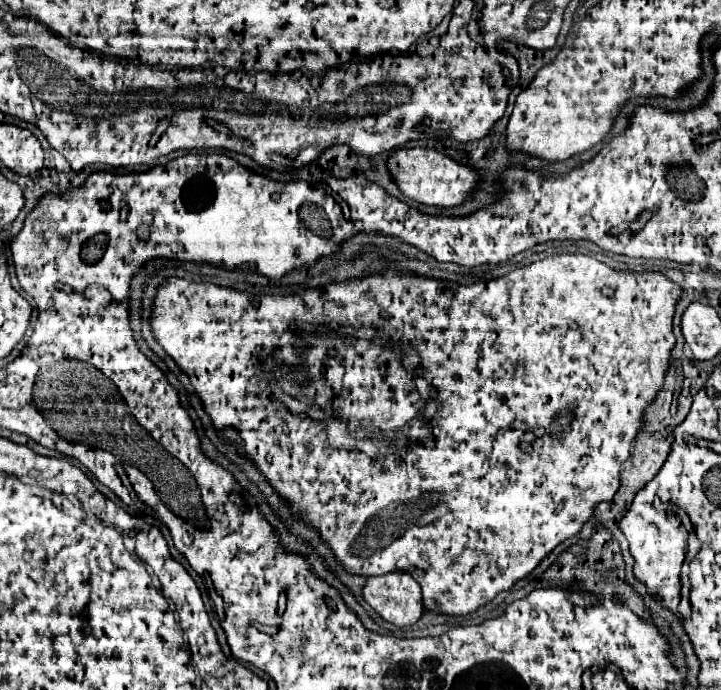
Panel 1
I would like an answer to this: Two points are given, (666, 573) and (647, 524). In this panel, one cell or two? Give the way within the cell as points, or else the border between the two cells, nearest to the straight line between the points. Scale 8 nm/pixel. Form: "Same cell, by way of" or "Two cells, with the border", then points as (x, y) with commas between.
Same cell, by way of (651, 547)

